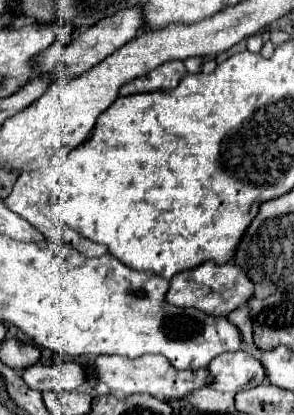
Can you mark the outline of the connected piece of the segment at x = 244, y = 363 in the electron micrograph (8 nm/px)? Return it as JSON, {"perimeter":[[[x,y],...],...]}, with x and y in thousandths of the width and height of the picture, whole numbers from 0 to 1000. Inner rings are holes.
{"perimeter":[[[796,846],[741,855],[714,880],[714,923],[707,933],[735,942],[837,942],[884,928],[905,913],[891,875],[878,875],[844,846]]]}

